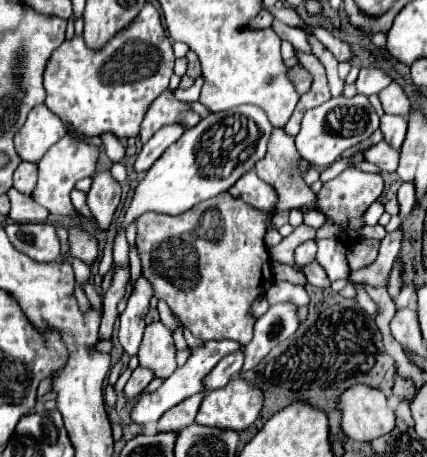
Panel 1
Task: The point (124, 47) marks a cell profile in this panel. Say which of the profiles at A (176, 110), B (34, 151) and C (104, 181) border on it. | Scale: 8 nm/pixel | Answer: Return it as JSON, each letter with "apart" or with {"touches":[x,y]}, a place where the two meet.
{"A":{"touches":[147,109]},"B":{"touches":[56,114]},"C":"apart"}

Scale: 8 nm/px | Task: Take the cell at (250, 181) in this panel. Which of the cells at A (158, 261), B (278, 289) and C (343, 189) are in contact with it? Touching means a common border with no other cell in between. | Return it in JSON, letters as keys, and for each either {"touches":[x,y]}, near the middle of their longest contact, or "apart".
{"A":{"touches":[248,203]},"B":"apart","C":"apart"}

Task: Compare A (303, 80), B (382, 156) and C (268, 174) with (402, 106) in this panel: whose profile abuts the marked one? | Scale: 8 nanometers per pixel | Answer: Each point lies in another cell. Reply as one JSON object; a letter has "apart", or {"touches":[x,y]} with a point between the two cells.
{"A":"apart","B":"apart","C":"apart"}

